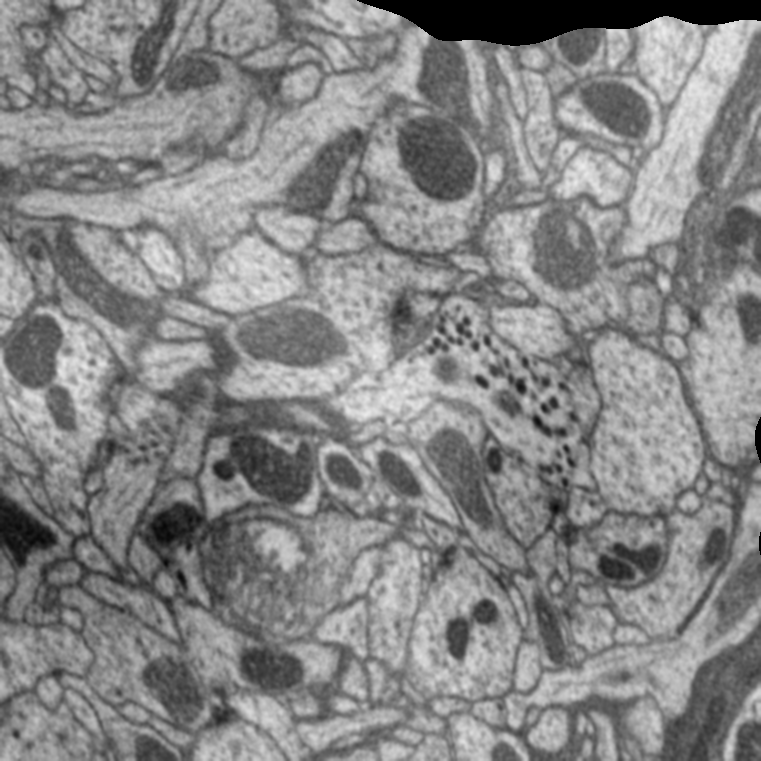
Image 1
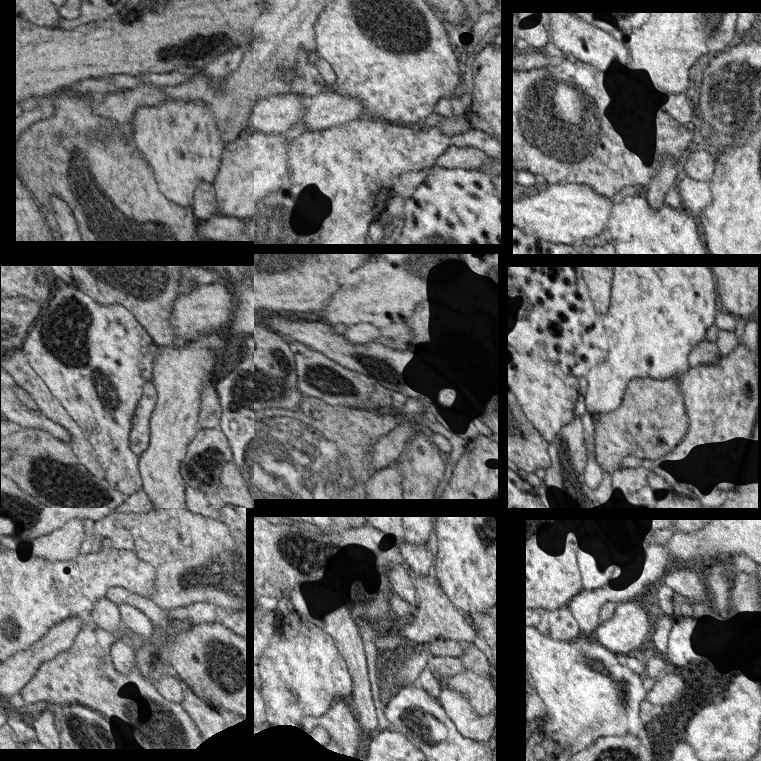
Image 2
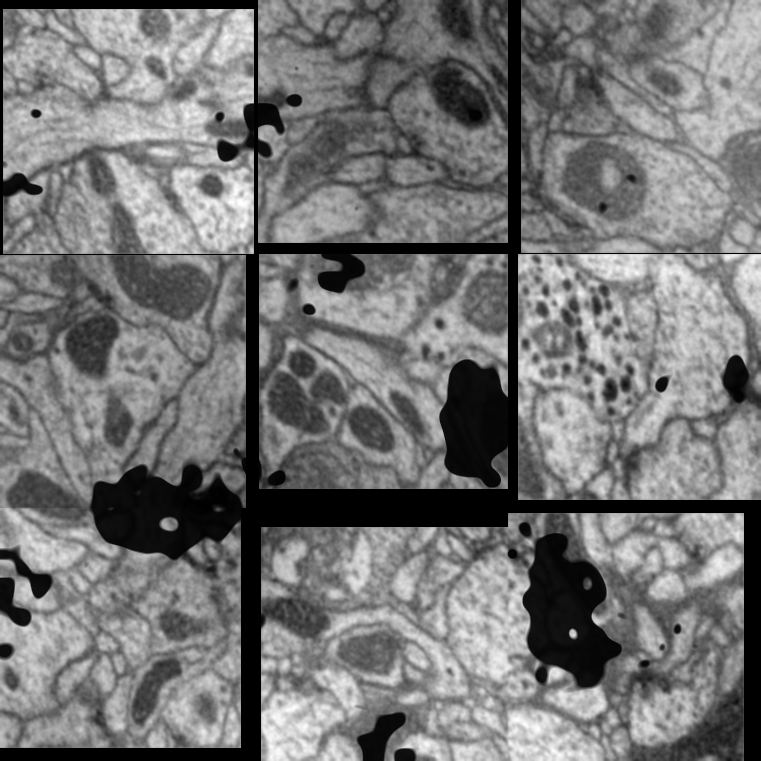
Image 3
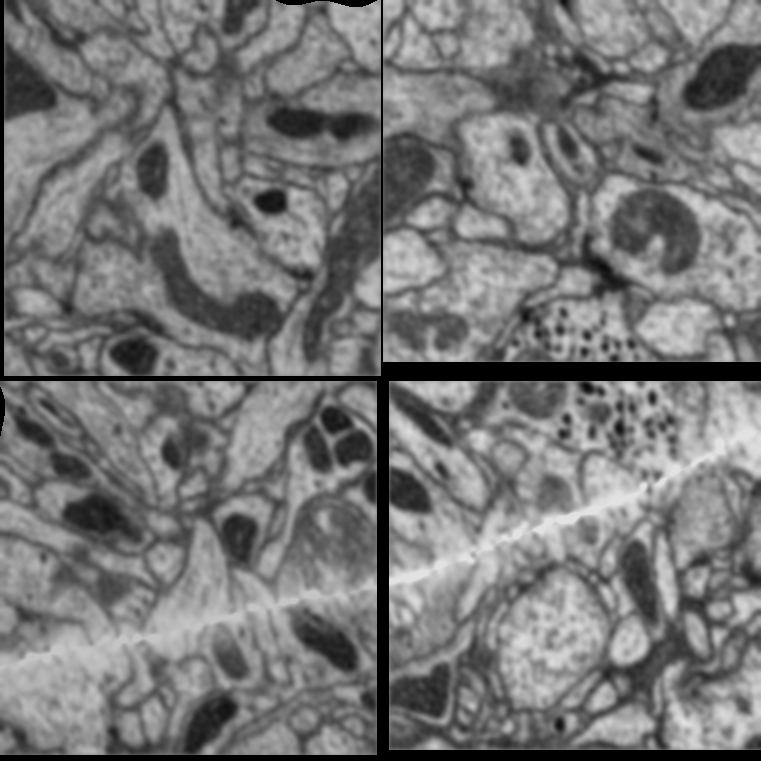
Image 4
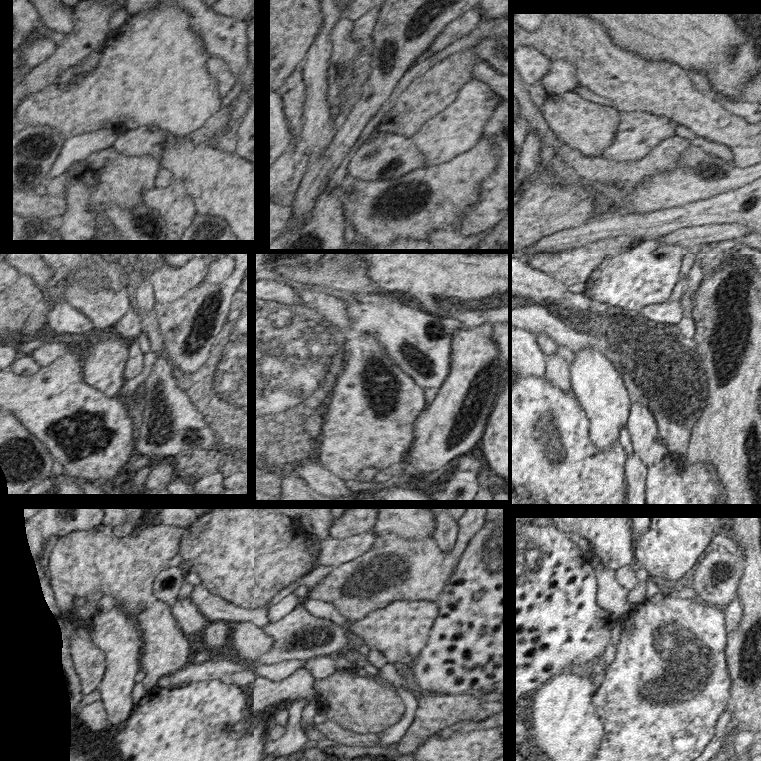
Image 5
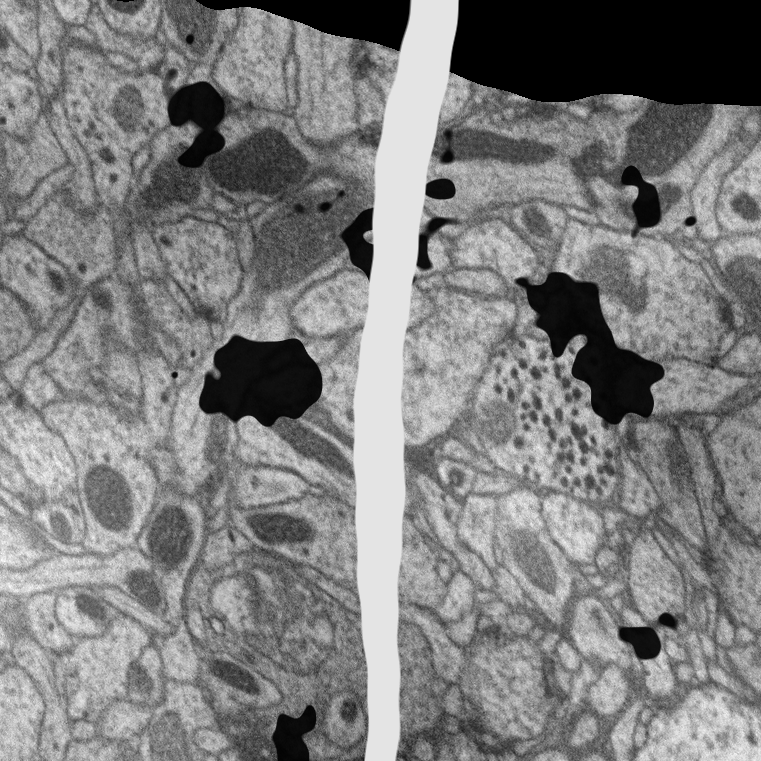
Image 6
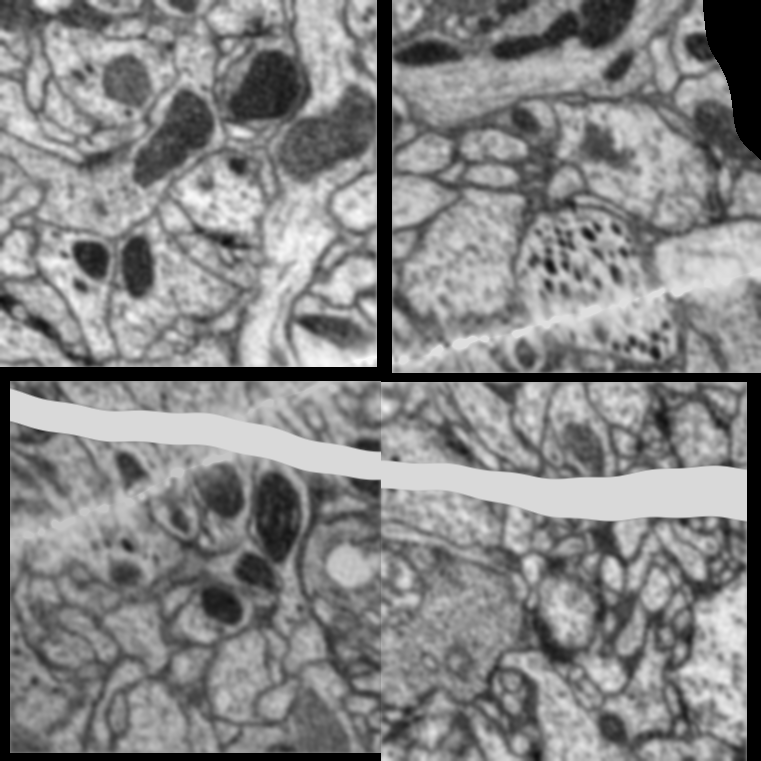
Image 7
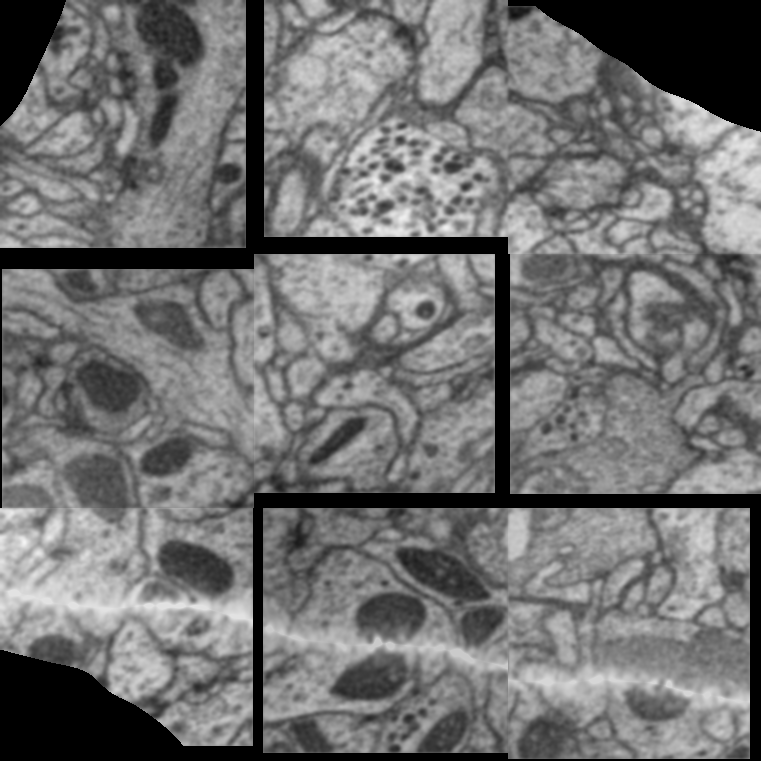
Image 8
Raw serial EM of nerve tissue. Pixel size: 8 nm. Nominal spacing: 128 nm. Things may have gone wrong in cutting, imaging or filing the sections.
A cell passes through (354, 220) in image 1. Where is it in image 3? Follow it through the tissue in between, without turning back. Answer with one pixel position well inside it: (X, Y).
(408, 171)

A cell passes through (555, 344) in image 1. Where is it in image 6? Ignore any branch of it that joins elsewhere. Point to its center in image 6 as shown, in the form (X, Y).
(674, 386)

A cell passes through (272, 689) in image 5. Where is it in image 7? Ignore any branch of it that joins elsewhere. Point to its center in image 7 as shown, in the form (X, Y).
(695, 565)

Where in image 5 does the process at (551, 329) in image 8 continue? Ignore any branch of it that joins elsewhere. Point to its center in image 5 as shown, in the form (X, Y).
(323, 482)

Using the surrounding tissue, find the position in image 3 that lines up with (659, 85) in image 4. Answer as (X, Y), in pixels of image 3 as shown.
(606, 45)

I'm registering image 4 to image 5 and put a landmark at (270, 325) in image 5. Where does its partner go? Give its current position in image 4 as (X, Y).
(315, 581)

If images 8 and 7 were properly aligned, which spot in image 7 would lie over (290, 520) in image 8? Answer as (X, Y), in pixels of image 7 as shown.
(231, 310)

